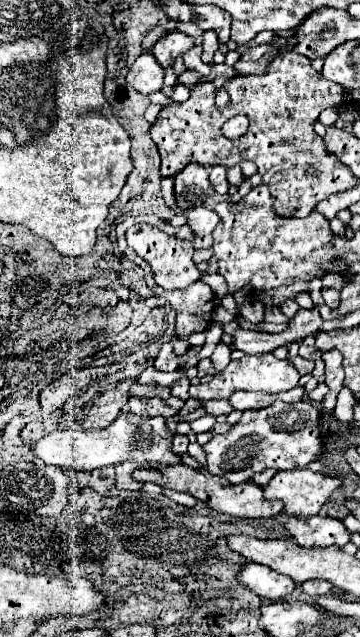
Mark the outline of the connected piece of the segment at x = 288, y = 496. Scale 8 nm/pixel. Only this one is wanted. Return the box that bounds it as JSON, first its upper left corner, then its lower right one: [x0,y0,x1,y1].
[264,471,342,517]

